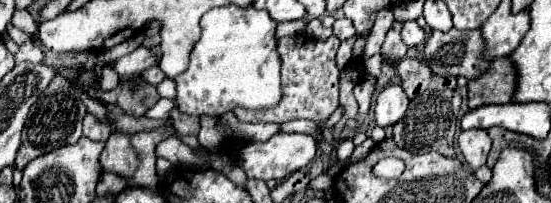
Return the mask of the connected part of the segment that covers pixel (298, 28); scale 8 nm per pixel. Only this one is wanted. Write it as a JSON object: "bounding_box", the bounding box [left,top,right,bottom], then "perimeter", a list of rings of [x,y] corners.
{"bounding_box":[275,18,305,38],"perimeter":[[[301,18],[301,20],[293,20],[293,22],[285,22],[285,24],[279,24],[277,26],[277,30],[275,30],[275,34],[277,34],[277,38],[283,38],[283,36],[299,36],[299,34],[303,34],[305,32],[305,20]]]}

